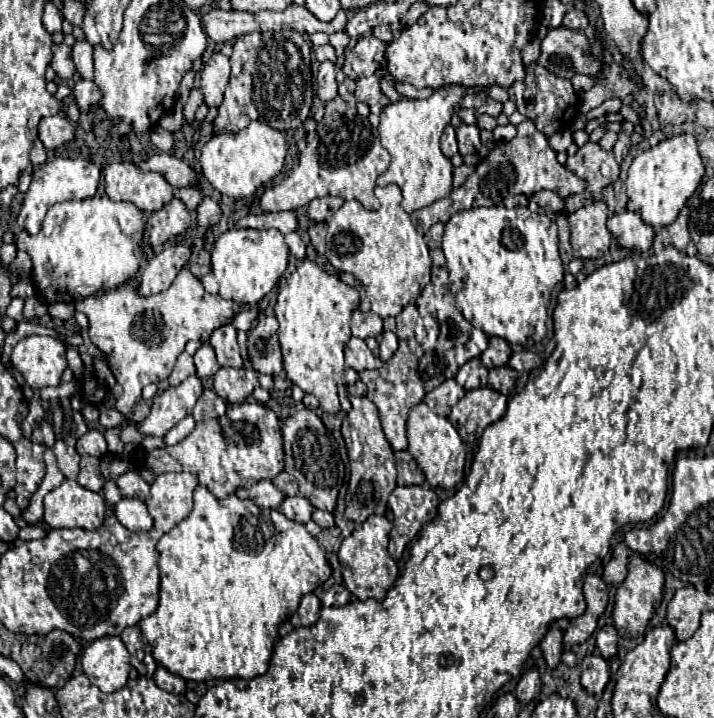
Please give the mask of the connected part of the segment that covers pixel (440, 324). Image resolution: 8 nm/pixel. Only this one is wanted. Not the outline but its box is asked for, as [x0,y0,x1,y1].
[359,266,487,450]

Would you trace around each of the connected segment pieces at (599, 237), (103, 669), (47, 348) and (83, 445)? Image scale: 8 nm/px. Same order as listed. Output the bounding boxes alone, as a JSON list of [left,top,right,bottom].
[[567,200,613,260],[81,636,131,692],[13,336,67,388],[77,430,107,458]]

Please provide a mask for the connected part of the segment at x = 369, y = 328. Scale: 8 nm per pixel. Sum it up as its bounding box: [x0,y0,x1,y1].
[351,310,383,338]

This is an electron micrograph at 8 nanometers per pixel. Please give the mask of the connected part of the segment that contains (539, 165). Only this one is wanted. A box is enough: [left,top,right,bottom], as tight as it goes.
[415,120,585,232]

